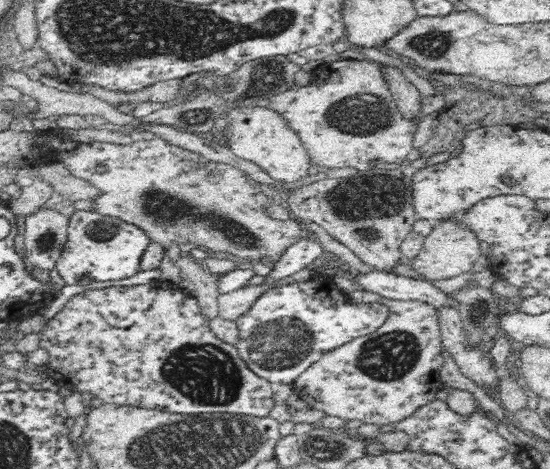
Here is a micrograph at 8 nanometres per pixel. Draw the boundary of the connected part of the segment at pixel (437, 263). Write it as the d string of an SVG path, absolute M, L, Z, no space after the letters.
M463 212L452 214L437 221L425 236L422 250L411 260L412 269L419 272L428 282L448 279L472 271L474 263L485 252L485 245L478 239L476 232L464 221Z

